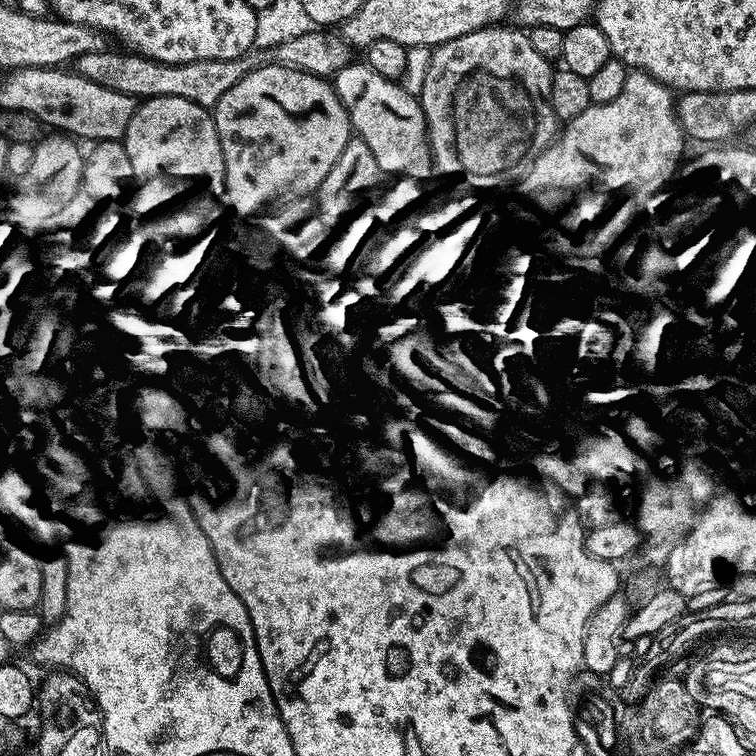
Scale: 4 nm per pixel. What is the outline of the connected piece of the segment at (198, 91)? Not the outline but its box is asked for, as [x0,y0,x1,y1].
[74,50,258,110]

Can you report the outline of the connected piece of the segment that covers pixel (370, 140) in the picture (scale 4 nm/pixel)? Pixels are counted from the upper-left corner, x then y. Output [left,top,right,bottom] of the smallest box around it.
[334,62,433,182]

